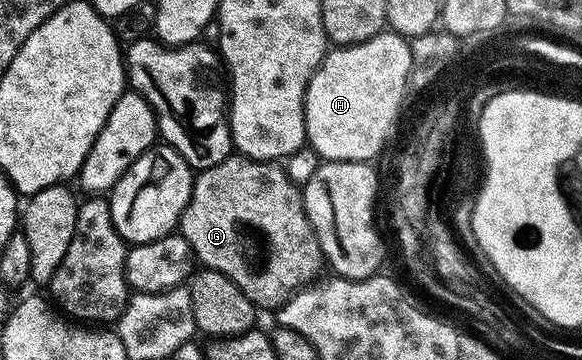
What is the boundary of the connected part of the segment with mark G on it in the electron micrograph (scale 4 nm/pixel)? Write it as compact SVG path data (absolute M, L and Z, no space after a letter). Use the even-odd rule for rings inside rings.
M231 155L225 157L220 163L216 163L216 167L201 170L194 178L194 186L192 187L192 195L188 199L188 207L184 207L182 212L180 235L188 243L193 260L199 266L215 269L224 275L228 275L228 279L232 279L232 283L236 283L236 287L240 287L240 291L244 291L244 295L248 295L248 299L255 307L262 308L263 305L264 308L270 309L270 311L277 310L278 306L285 303L293 293L297 293L299 289L311 284L319 276L317 273L324 269L322 248L312 231L312 223L308 223L308 215L304 211L304 203L302 202L301 188L294 185L292 179L288 179L286 170L281 164L272 161L254 161L251 157Z

